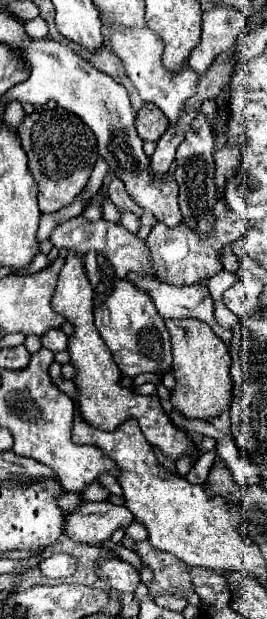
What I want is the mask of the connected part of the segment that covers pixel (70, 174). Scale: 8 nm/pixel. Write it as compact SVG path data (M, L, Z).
M40 108L24 118L18 126L22 148L28 156L28 168L38 184L40 212L56 212L82 192L96 164L94 132L72 112L64 108Z

